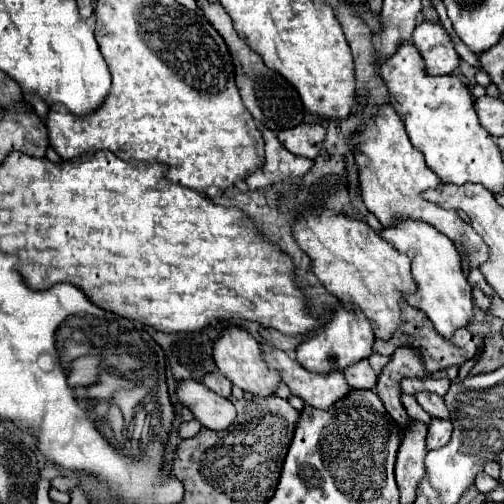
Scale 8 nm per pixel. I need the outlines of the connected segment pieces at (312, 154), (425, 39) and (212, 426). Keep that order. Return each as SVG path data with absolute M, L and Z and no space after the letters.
M315 122L315 124L299 124L297 128L289 128L281 132L277 138L291 154L315 160L323 148L325 134L327 134L325 126Z
M433 22L417 24L411 42L419 50L427 74L433 76L451 74L459 66L459 56L453 48L453 42L441 24Z
M181 382L177 388L177 396L209 430L225 430L237 420L237 410L233 402L211 392L201 382Z

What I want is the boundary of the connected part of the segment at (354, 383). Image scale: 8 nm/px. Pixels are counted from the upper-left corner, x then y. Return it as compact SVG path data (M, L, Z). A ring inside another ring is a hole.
M361 360L343 370L347 382L355 390L373 390L377 384L377 372L369 366L369 360Z

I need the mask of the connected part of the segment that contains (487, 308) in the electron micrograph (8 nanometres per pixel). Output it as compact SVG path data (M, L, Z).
M473 286L473 302L475 302L475 306L481 308L483 312L491 314L491 302L493 302L493 300L491 300L483 290L479 290L477 286Z

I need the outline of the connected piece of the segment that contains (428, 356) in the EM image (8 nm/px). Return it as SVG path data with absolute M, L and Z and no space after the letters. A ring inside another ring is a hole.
M405 306L405 308L403 308L403 318L405 318L405 324L391 336L391 340L387 340L387 342L375 340L373 348L375 348L375 352L379 352L379 354L393 354L399 346L405 346L405 344L415 346L415 348L421 352L421 358L423 358L425 368L427 368L429 374L433 374L433 372L437 372L437 370L445 370L445 368L449 368L449 366L461 366L465 360L475 358L477 352L479 352L479 346L485 342L483 336L473 336L473 334L471 334L469 330L465 330L465 328L463 328L463 330L457 330L451 340L445 340L443 336L439 336L439 334L435 332L433 324L423 316L423 312L417 310L417 308L411 308L411 306Z

